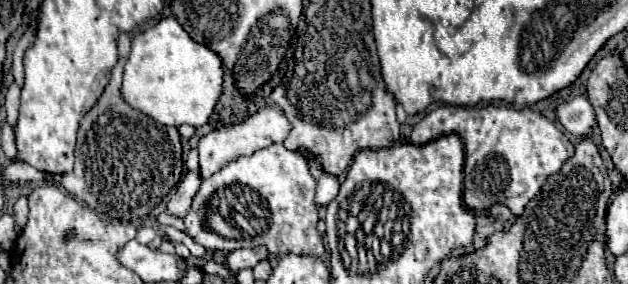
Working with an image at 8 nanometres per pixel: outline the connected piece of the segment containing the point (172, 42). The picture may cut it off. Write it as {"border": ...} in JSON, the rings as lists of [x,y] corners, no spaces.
{"border":[[[174,16],[162,18],[154,28],[132,38],[132,50],[122,76],[122,100],[164,126],[190,124],[200,128],[208,122],[222,92],[224,66],[212,50],[188,38]]]}

